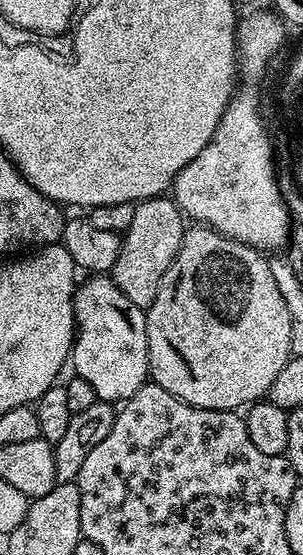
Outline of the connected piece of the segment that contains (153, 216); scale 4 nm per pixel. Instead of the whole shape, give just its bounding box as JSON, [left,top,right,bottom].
[110,196,185,311]

